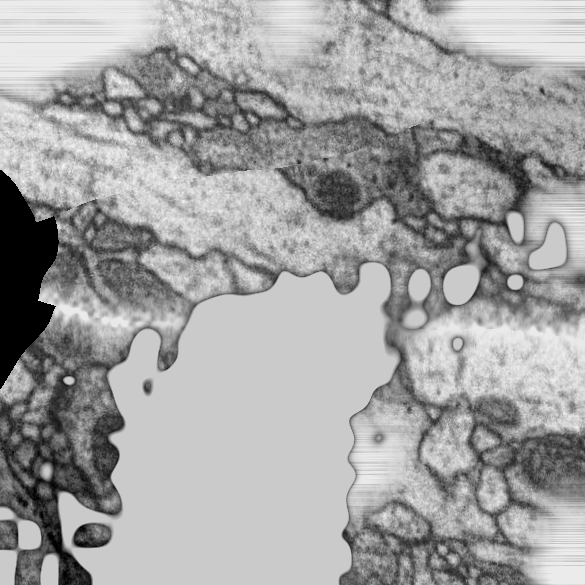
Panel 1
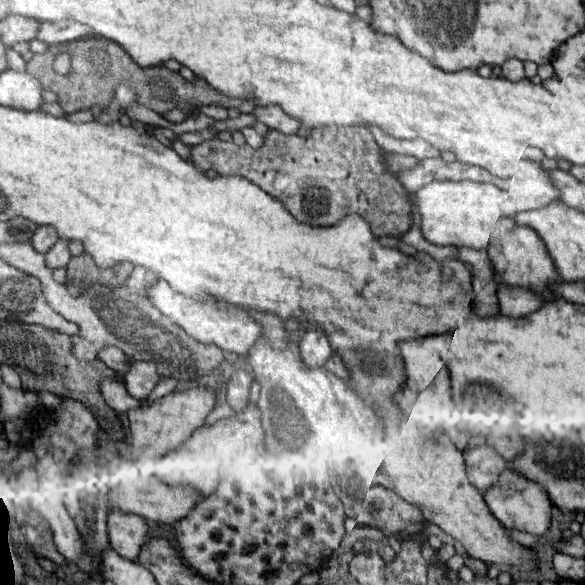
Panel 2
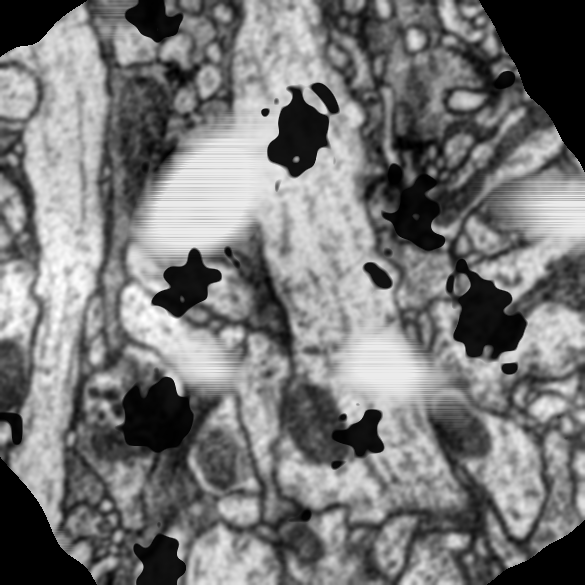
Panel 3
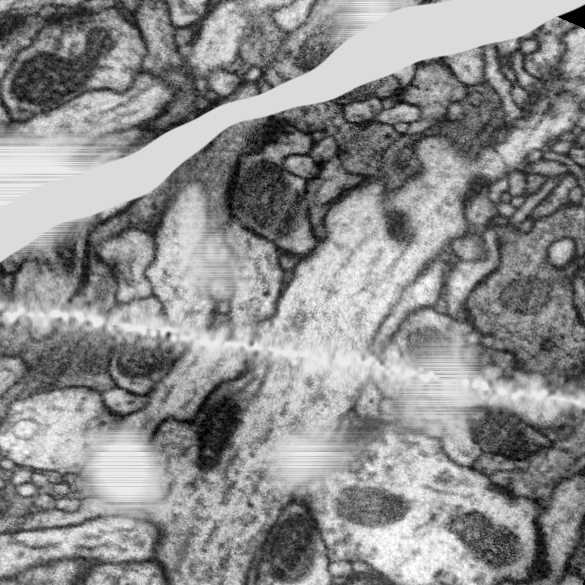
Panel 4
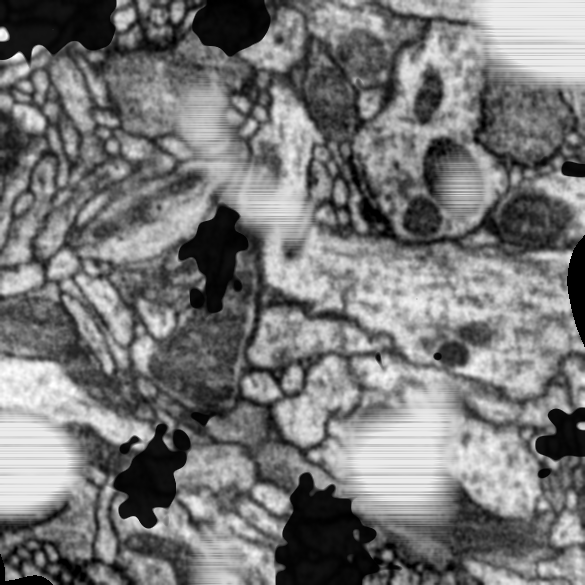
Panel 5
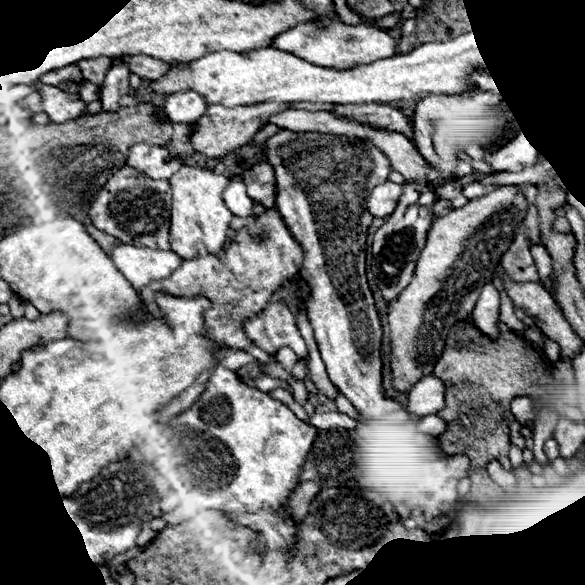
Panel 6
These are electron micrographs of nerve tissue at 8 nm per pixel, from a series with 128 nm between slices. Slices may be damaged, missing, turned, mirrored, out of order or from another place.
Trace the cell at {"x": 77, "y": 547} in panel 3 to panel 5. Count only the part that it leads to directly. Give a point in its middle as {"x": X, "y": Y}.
{"x": 405, "y": 582}

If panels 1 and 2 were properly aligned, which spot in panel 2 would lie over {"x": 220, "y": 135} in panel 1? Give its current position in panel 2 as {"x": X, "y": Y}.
{"x": 226, "y": 149}

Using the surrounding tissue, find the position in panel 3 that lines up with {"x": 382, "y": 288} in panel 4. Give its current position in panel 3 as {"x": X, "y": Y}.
{"x": 342, "y": 207}

